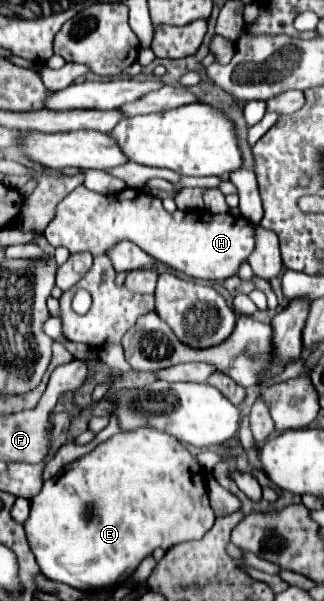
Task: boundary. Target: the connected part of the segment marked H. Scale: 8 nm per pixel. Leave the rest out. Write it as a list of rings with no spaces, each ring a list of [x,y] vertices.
[[[84,185],[76,187],[64,201],[60,201],[56,209],[54,221],[46,227],[46,239],[54,247],[66,247],[70,253],[88,251],[92,255],[102,255],[104,249],[112,247],[120,239],[128,239],[136,243],[144,253],[148,253],[152,259],[168,265],[170,269],[176,269],[188,277],[194,279],[206,279],[206,281],[224,281],[228,277],[234,277],[242,263],[248,263],[250,255],[256,249],[256,225],[250,223],[246,217],[234,217],[230,213],[214,215],[206,209],[198,211],[174,211],[168,213],[162,207],[162,201],[154,195],[148,195],[144,191],[136,189],[124,189],[116,195],[100,195],[94,191],[88,191]]]

